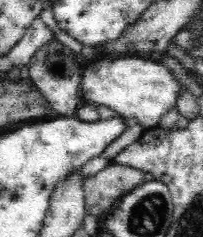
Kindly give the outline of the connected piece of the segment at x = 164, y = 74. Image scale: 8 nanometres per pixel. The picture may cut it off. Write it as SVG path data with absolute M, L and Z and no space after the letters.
M130 54L120 55L120 59L102 59L88 63L81 71L79 93L86 103L104 105L115 114L133 118L145 129L156 128L168 110L176 109L176 99L181 90L178 80L160 62L139 57L130 59Z

